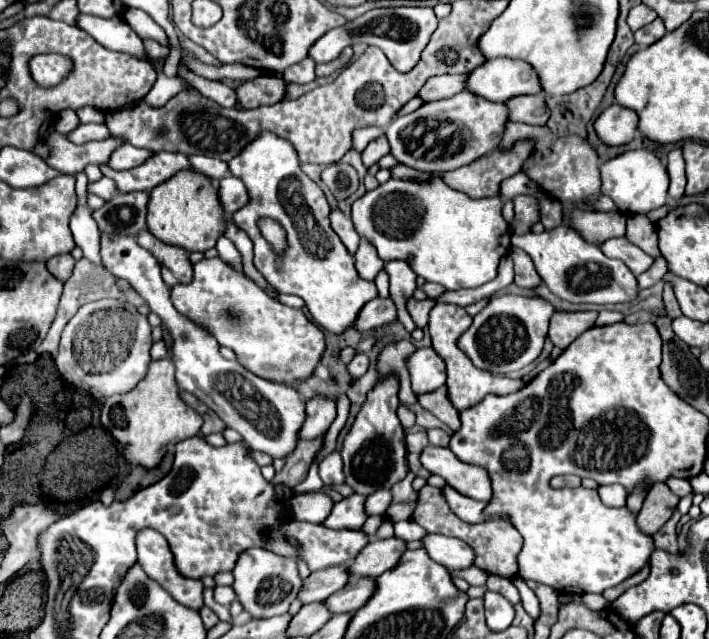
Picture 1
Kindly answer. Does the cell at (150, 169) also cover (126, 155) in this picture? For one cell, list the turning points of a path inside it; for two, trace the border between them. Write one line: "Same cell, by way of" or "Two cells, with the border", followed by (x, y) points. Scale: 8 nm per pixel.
Two cells, with the border (106, 165), (109, 168), (112, 168), (116, 171), (129, 171), (130, 169), (140, 166), (154, 153)

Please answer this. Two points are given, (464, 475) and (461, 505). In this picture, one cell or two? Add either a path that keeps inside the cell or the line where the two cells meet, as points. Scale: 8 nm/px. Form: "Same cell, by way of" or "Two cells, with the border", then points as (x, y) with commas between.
Two cells, with the border (448, 485), (455, 488), (455, 490), (457, 490), (457, 492), (460, 492), (463, 496), (468, 496), (473, 500), (488, 502)

